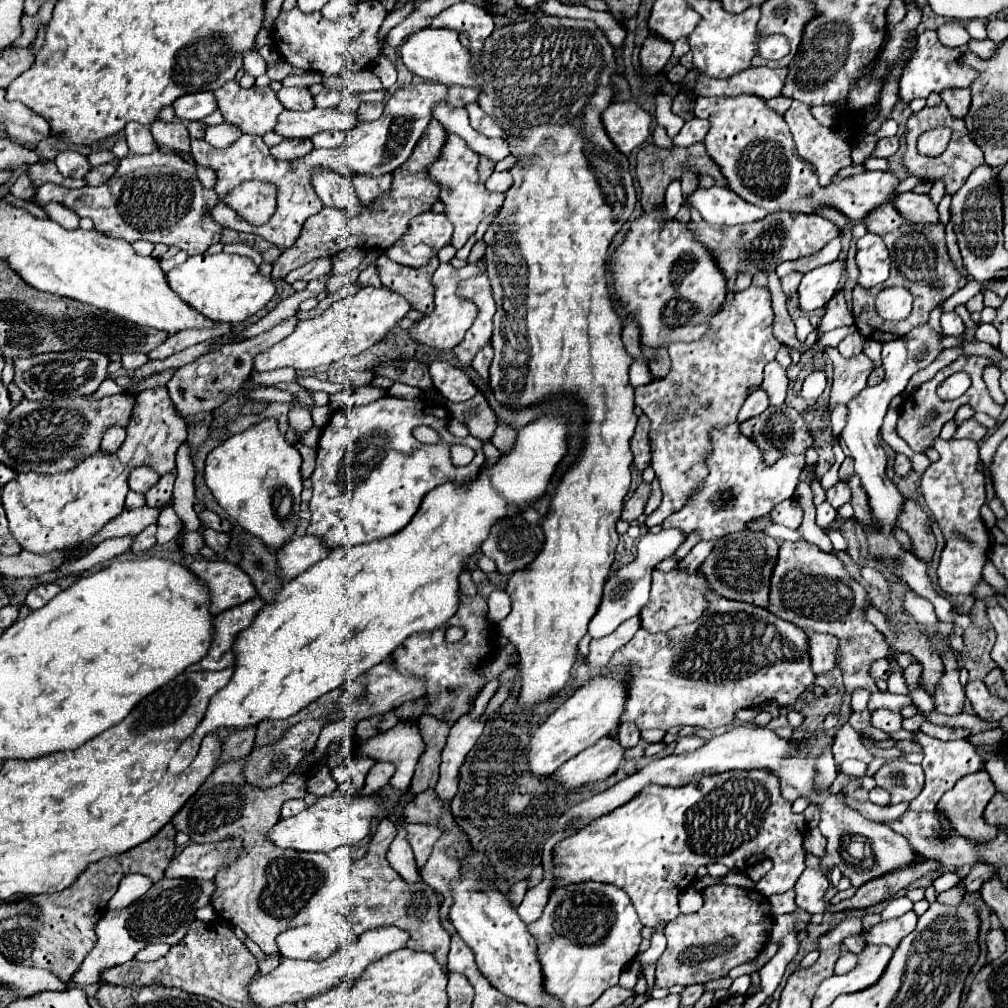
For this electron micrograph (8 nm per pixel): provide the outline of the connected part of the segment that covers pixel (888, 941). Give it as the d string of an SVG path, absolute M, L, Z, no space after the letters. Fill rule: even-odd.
M910 911L910 913L906 913L906 915L898 917L898 919L890 919L890 921L878 923L876 927L870 929L870 933L864 933L862 937L868 943L888 945L888 947L896 949L900 945L900 941L914 931L916 921L918 921L918 917L914 915L914 911Z

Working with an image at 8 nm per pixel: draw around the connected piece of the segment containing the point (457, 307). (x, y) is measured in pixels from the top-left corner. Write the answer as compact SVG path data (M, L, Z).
M440 263L440 267L436 269L434 277L432 277L432 285L434 285L434 311L430 315L424 315L420 321L416 321L408 333L416 343L428 345L428 347L436 347L436 349L452 349L454 345L458 345L464 337L464 333L472 327L474 317L478 315L478 309L474 309L474 305L470 305L470 301L462 301L460 297L456 297L456 285L466 279L472 277L474 273L478 273L478 269L484 269L482 263L472 263L466 265L462 269L452 267L450 263Z

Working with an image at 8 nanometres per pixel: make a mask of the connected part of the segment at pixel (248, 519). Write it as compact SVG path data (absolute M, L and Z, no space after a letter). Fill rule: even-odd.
M262 419L250 429L226 439L206 459L204 481L218 505L228 511L248 533L260 537L266 545L282 549L300 523L300 463L302 457L278 431L276 419Z

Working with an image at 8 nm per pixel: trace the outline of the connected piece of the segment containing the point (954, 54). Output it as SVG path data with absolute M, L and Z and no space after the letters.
M924 31L922 35L918 35L918 45L916 45L916 53L912 55L912 59L908 61L908 65L904 67L904 73L900 77L900 99L904 103L910 103L912 99L916 97L928 97L932 91L940 93L942 89L952 89L952 87L970 87L970 81L974 81L976 73L972 67L968 67L966 63L962 63L962 55L966 51L970 53L976 53L978 57L986 59L990 57L990 53L994 53L996 49L996 43L990 41L990 39L984 39L984 41L970 41L968 45L964 47L956 47L956 49L950 49L950 47L944 47L940 41L938 41L938 35L936 31Z

